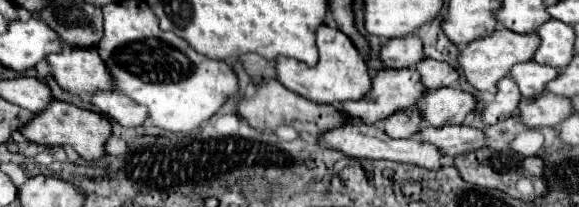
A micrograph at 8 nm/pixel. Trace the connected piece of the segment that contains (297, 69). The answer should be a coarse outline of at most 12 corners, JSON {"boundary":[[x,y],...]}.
{"boundary":[[319,26],[319,64],[277,58],[277,80],[317,104],[359,100],[367,64],[337,28]]}

